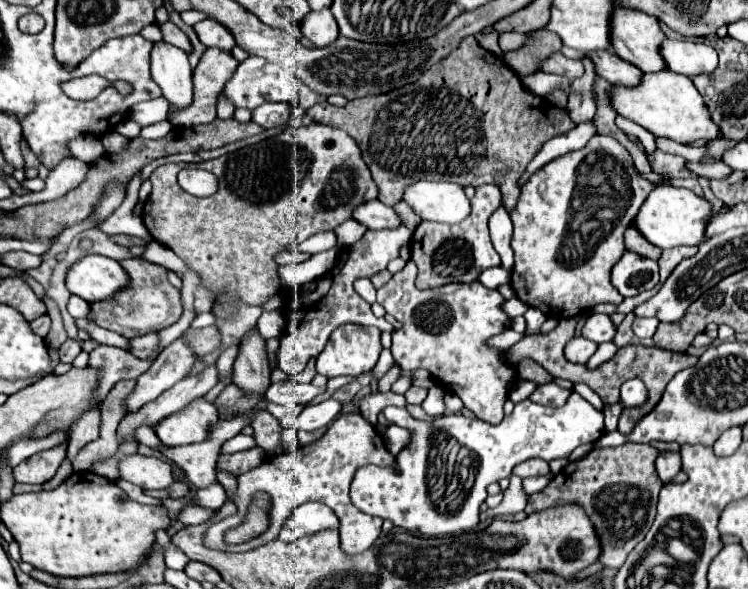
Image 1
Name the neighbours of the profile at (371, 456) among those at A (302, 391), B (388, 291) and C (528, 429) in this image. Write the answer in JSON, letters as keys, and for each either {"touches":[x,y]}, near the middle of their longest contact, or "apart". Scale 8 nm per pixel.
{"A":"apart","B":"apart","C":{"touches":[351,484]}}

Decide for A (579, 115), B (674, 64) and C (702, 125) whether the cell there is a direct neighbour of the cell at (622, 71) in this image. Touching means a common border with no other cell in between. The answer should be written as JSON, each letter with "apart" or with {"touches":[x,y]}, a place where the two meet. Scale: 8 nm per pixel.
{"A":{"touches":[592,62]},"B":"apart","C":{"touches":[630,86]}}

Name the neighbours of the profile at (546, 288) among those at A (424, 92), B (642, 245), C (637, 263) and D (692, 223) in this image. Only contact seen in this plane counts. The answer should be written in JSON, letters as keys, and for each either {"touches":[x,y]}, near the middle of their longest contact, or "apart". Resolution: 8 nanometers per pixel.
{"A":{"touches":[516,199]},"B":{"touches":[623,237]},"C":{"touches":[610,276]},"D":{"touches":[642,204]}}

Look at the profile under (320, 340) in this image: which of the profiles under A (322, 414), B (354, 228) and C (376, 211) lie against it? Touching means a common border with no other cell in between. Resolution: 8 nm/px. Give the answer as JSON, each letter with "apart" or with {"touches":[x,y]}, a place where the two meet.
{"A":"apart","B":{"touches":[356,241]},"C":{"touches":[386,228]}}

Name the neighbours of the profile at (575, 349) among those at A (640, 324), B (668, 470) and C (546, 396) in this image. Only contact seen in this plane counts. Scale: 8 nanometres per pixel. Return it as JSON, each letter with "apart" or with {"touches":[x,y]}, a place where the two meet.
{"A":"apart","B":"apart","C":"apart"}

